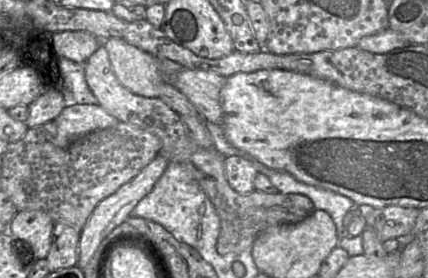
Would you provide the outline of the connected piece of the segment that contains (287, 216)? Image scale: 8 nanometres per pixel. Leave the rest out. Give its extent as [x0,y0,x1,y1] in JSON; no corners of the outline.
[84,45,315,255]

